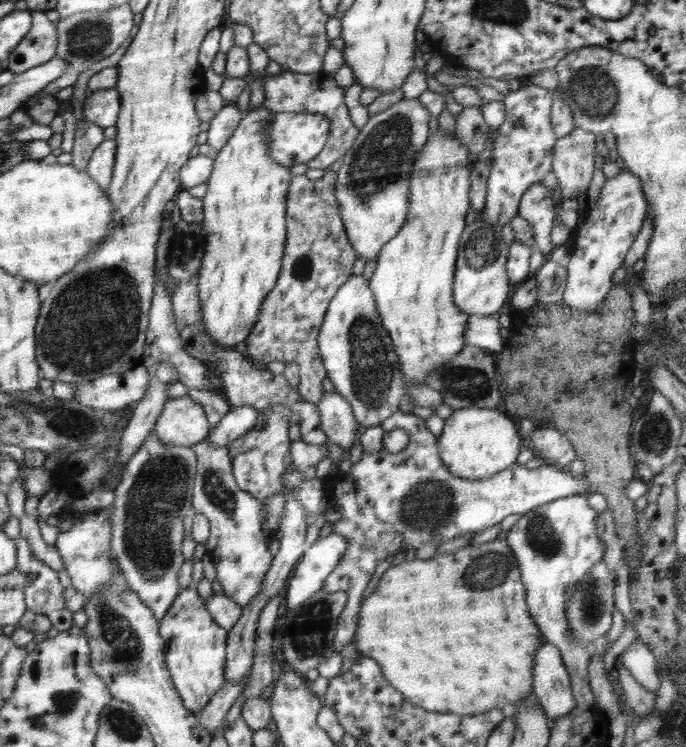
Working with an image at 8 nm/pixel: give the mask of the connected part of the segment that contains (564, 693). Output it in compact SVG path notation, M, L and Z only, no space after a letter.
M542 643L534 655L532 694L546 711L550 728L558 717L568 716L576 707L567 668L553 644Z

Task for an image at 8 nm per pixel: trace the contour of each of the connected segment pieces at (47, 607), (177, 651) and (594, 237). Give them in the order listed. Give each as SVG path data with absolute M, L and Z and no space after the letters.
M22 537L18 539L16 567L26 574L25 594L29 609L48 617L58 632L70 630L74 626L73 612L66 607L65 588L58 579L58 571L34 558L28 540Z
M188 587L180 590L165 617L159 622L159 632L165 644L164 658L166 666L170 671L175 689L178 691L184 706L186 706L186 710L190 710L193 714L204 710L206 704L210 702L210 698L225 683L223 668L226 666L227 658L227 630L214 623L208 610L206 610L206 599L200 597L196 587Z
M626 169L607 178L594 209L584 213L584 223L572 230L566 247L570 251L567 266L567 285L563 301L584 312L595 312L614 286L615 270L624 266L624 257L644 224L648 204L641 180Z

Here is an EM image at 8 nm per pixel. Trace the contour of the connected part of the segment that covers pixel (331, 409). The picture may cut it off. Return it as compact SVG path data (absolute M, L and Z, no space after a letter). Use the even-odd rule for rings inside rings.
M324 392L317 408L327 442L338 444L347 457L358 438L359 426L350 404L337 392Z

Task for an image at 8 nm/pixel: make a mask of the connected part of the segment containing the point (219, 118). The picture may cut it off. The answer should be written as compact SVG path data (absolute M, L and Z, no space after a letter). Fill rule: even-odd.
M236 102L225 104L222 110L213 116L208 125L208 140L206 140L206 144L210 145L211 153L214 151L217 153L227 144L240 119L242 112L238 110Z

